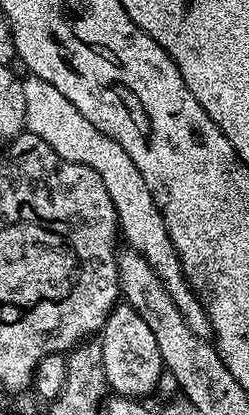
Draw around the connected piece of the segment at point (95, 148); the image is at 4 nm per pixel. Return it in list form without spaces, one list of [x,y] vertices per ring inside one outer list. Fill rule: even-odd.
[[[29,75],[22,83],[22,98],[26,98],[25,129],[33,132],[54,154],[66,158],[70,162],[78,162],[82,166],[90,166],[90,170],[97,172],[110,194],[110,202],[114,202],[116,211],[116,223],[119,235],[122,237],[129,249],[138,253],[158,274],[166,294],[179,306],[184,321],[194,330],[207,329],[209,327],[208,314],[205,305],[190,287],[180,270],[180,259],[174,250],[174,244],[170,242],[170,234],[166,230],[166,224],[150,190],[146,190],[146,182],[142,182],[142,174],[138,174],[138,166],[118,146],[118,142],[111,140],[106,134],[102,134],[78,110],[74,110],[74,102],[70,98],[62,98],[50,82],[42,78]]]

